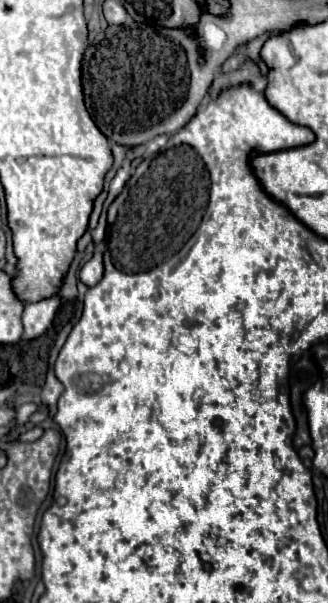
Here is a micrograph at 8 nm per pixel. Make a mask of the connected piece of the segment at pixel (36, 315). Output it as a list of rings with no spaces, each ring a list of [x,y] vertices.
[[[58,294],[50,296],[50,298],[42,298],[38,302],[28,302],[24,306],[24,314],[22,314],[24,340],[32,340],[32,338],[44,334],[50,328],[58,306],[60,306]]]

